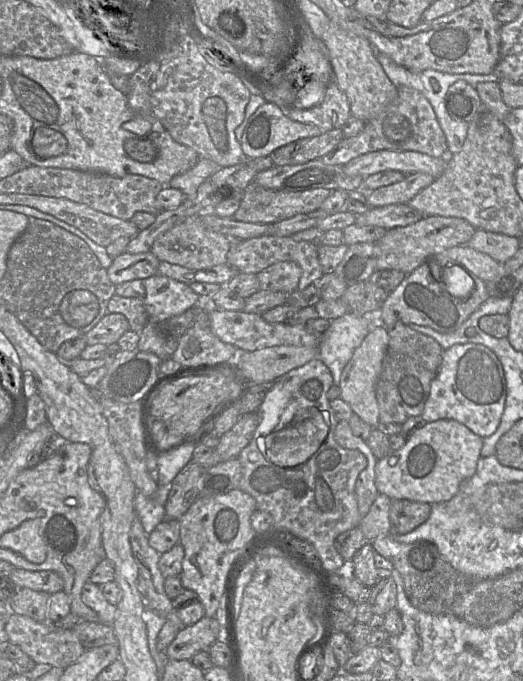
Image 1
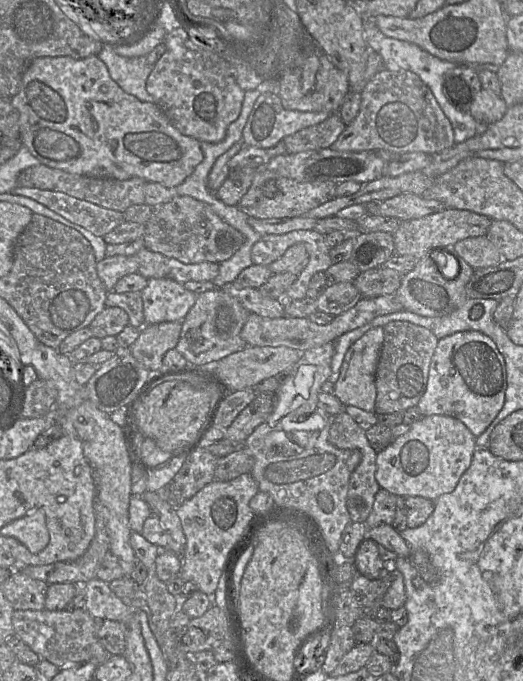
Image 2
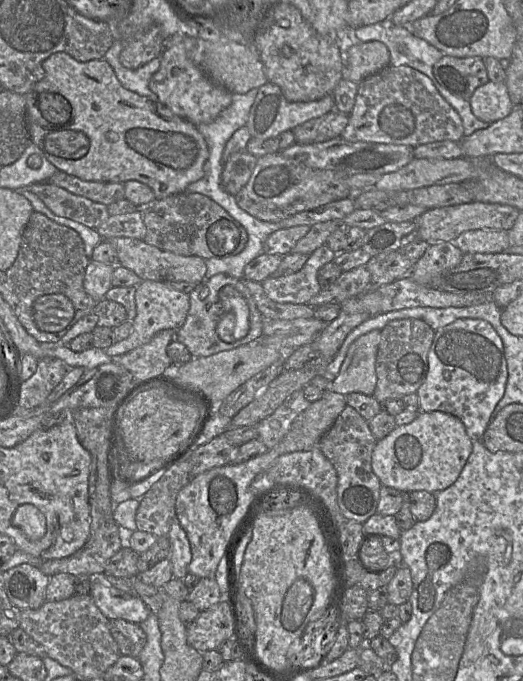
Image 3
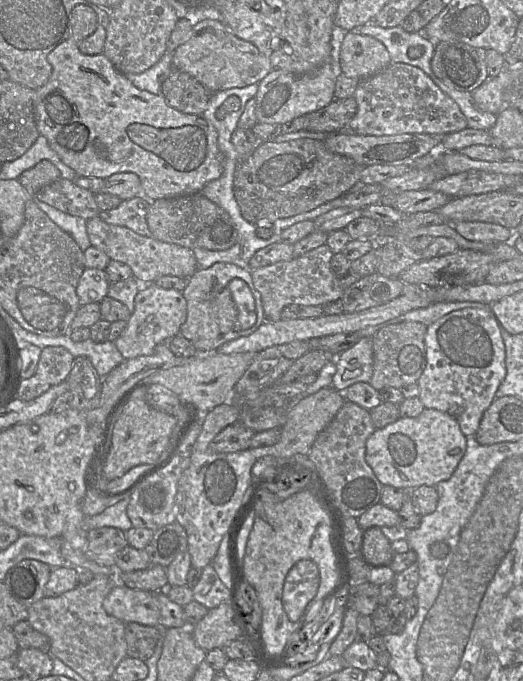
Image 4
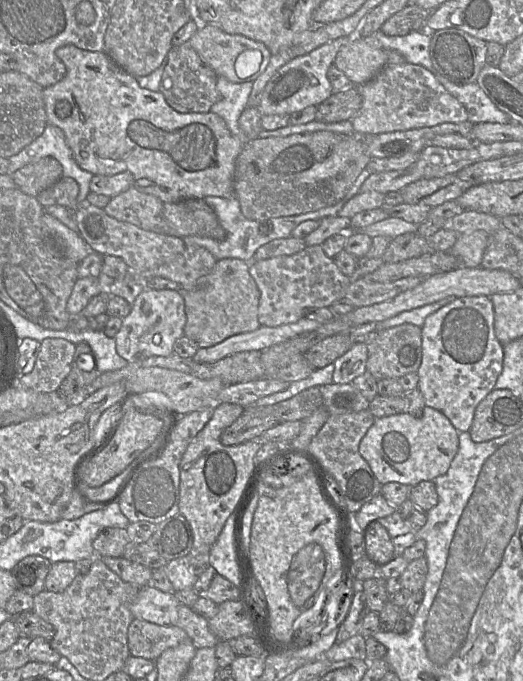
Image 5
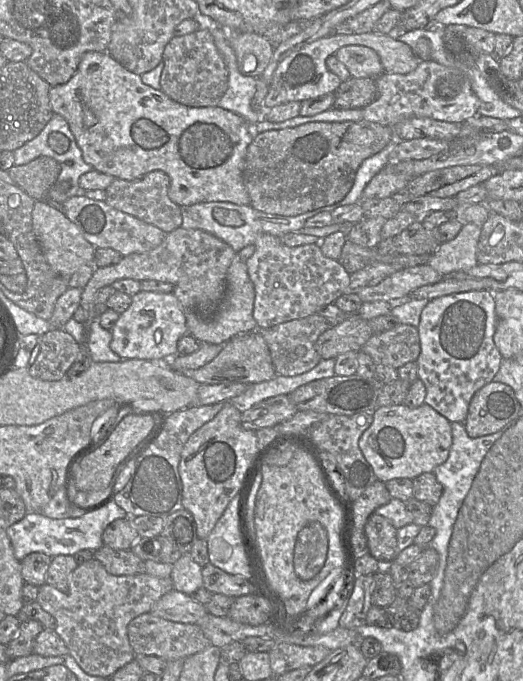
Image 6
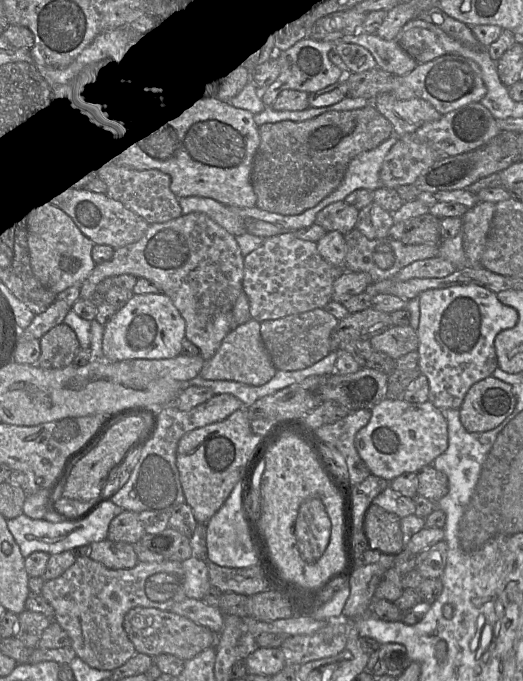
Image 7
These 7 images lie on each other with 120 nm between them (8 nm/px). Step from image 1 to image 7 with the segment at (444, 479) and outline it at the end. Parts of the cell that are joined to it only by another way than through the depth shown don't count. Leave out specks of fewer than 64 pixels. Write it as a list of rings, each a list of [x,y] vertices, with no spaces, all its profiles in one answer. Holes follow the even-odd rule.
[[[384,398],[371,409],[371,418],[356,433],[354,446],[370,473],[390,482],[404,473],[418,473],[446,451],[447,421],[443,411],[429,401],[409,403],[402,398]]]

